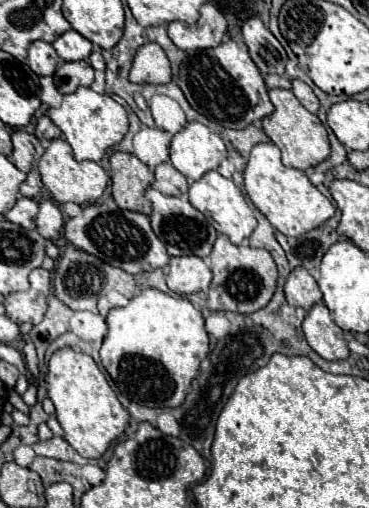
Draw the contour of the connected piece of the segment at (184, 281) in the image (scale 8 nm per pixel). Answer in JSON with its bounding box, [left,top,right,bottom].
[167,256,211,294]

